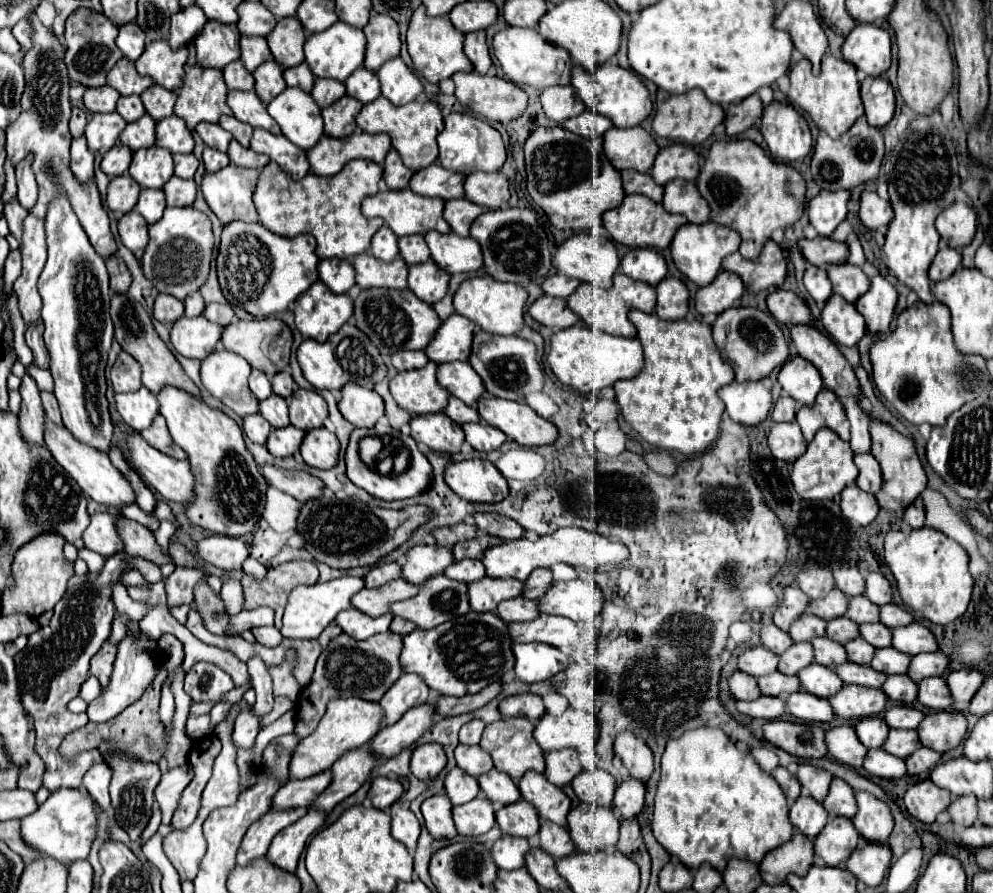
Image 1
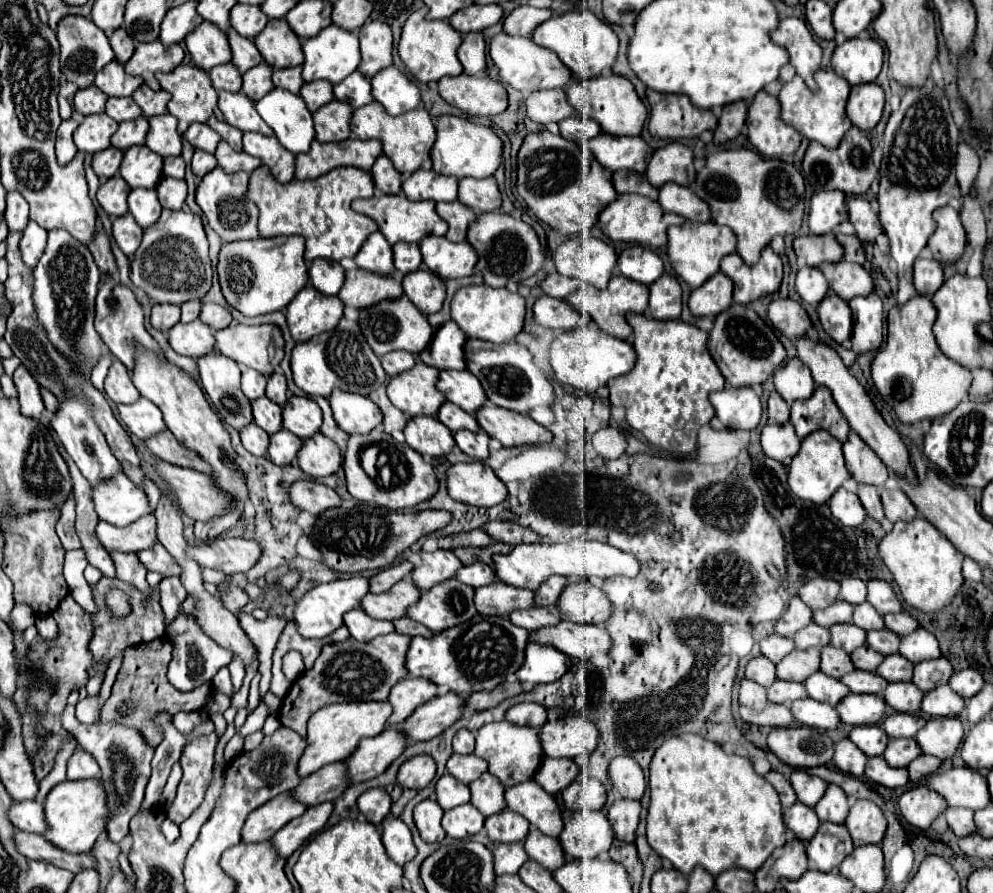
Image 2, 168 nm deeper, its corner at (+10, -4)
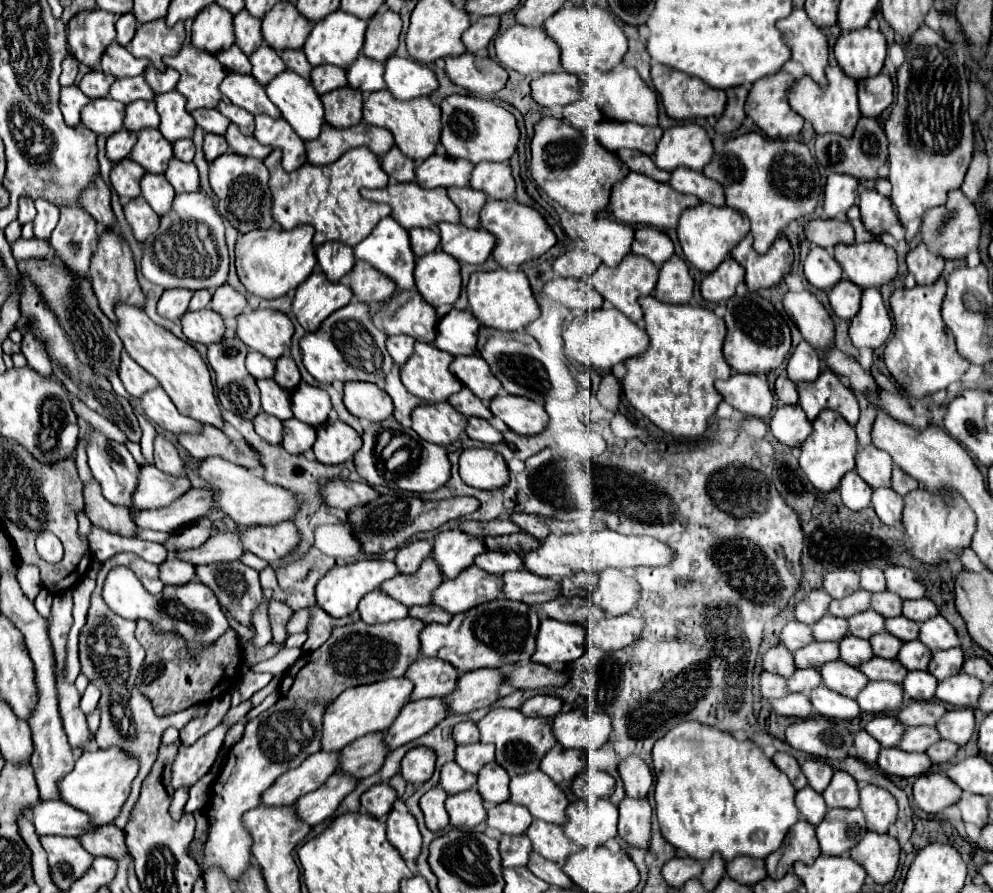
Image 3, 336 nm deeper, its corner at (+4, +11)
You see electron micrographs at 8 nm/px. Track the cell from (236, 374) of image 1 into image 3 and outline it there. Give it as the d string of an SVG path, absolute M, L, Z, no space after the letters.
M238 338L208 344L208 362L210 362L210 366L212 366L214 374L216 374L216 388L218 388L220 404L226 410L236 412L236 416L252 420L262 410L260 408L260 392L258 392L256 380L252 380L252 376L248 376L244 360L246 360L246 346Z

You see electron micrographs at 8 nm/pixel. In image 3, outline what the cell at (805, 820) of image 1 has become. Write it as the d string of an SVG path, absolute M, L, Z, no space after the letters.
M808 786L796 792L796 808L806 818L806 822L810 822L814 826L820 824L820 820L826 814L826 804L824 804L822 794L812 792L812 788L808 788Z

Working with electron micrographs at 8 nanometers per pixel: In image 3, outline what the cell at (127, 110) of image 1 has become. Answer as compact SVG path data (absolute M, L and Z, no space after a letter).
M136 76L136 78L120 78L112 84L110 88L110 98L122 102L122 104L130 104L136 100L152 100L154 92L152 88L146 84L144 76Z

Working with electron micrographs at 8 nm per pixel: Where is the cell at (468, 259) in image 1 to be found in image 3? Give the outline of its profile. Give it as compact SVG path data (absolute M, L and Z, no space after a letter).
M440 222L438 230L440 230L440 248L446 254L454 256L456 260L468 264L482 264L496 244L496 238L490 232L484 232L482 228L470 230L464 228L462 224Z

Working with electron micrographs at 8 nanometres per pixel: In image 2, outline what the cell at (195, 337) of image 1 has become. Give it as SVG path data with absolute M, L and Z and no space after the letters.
M196 319L188 325L176 323L170 329L170 345L176 353L198 359L198 357L214 351L214 333L200 319Z

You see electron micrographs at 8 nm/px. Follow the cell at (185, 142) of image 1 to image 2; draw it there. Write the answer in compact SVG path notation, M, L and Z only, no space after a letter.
M164 113L164 115L150 117L148 121L150 121L150 131L146 135L146 145L162 157L180 155L182 153L182 137L176 131L174 115Z

